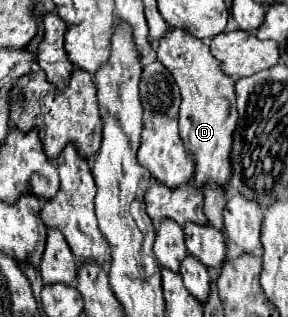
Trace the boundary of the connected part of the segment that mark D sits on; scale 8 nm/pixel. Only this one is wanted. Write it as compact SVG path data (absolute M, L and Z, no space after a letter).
M169 29L157 43L157 59L171 71L181 89L179 133L187 151L195 157L195 185L213 183L227 187L231 177L231 139L237 123L235 111L235 79L223 73L219 61L211 55L209 45L183 29Z

